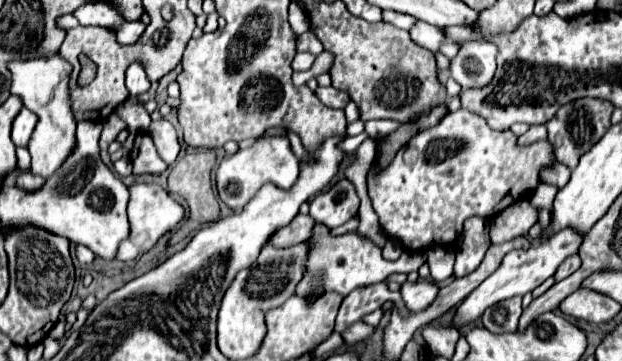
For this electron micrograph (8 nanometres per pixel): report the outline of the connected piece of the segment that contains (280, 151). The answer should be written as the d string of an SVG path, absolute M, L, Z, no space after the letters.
M266 136L258 144L238 150L234 156L224 158L218 166L216 186L222 202L232 210L240 212L266 182L272 182L282 190L290 190L298 180L298 176L300 176L300 162L292 152L290 140L286 136Z

